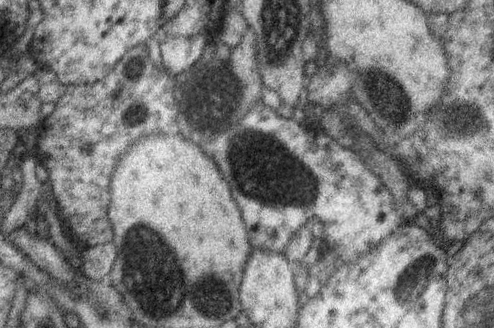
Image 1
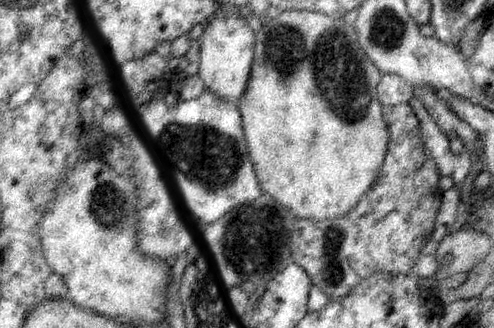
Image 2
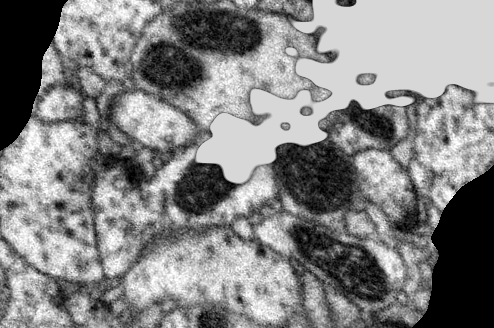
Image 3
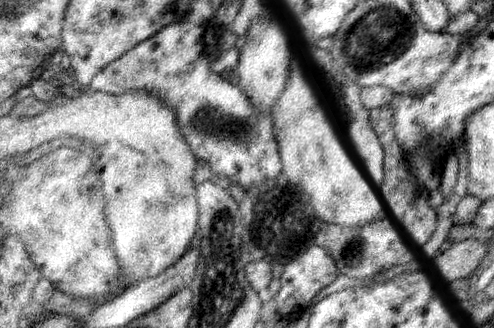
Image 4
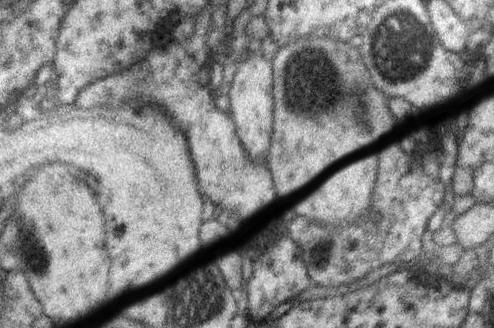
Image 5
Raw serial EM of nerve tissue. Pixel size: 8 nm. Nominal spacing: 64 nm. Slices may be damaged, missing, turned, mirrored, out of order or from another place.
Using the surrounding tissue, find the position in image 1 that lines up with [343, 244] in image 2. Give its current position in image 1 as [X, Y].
[128, 103]

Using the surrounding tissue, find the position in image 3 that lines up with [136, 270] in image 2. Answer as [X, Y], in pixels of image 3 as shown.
[290, 327]

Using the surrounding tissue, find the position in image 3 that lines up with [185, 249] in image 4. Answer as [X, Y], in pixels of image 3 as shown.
[298, 275]

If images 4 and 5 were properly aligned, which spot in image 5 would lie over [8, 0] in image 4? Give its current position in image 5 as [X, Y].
[2, 8]

